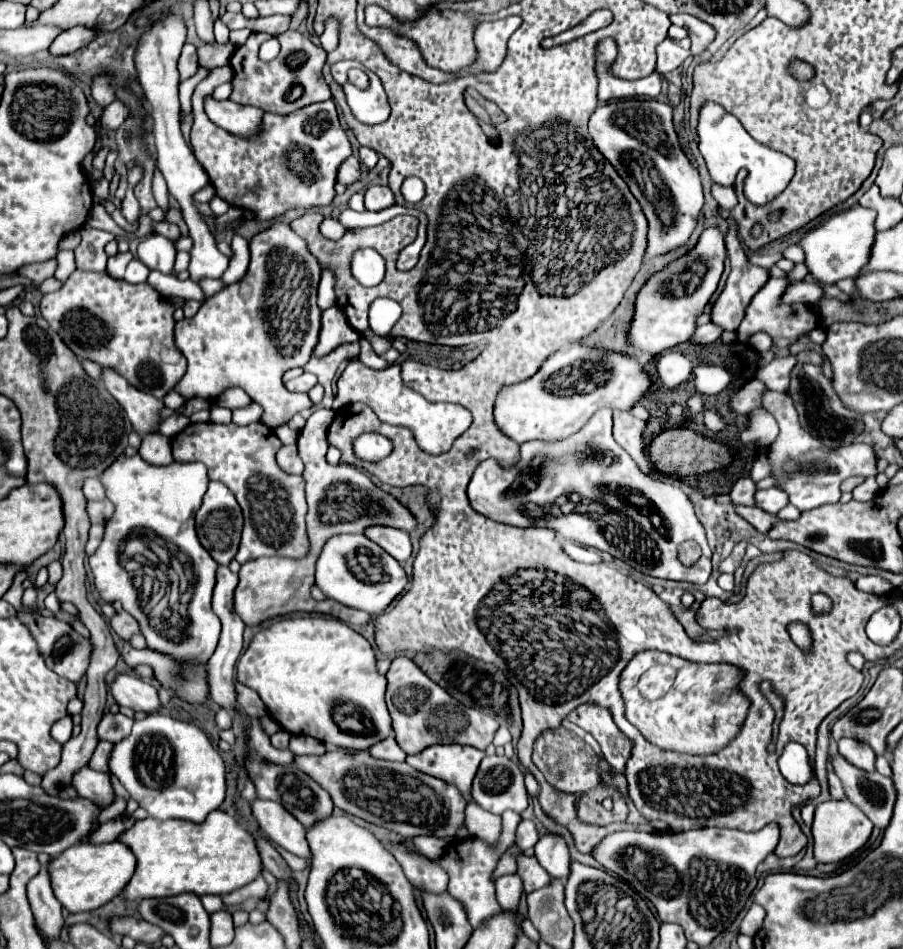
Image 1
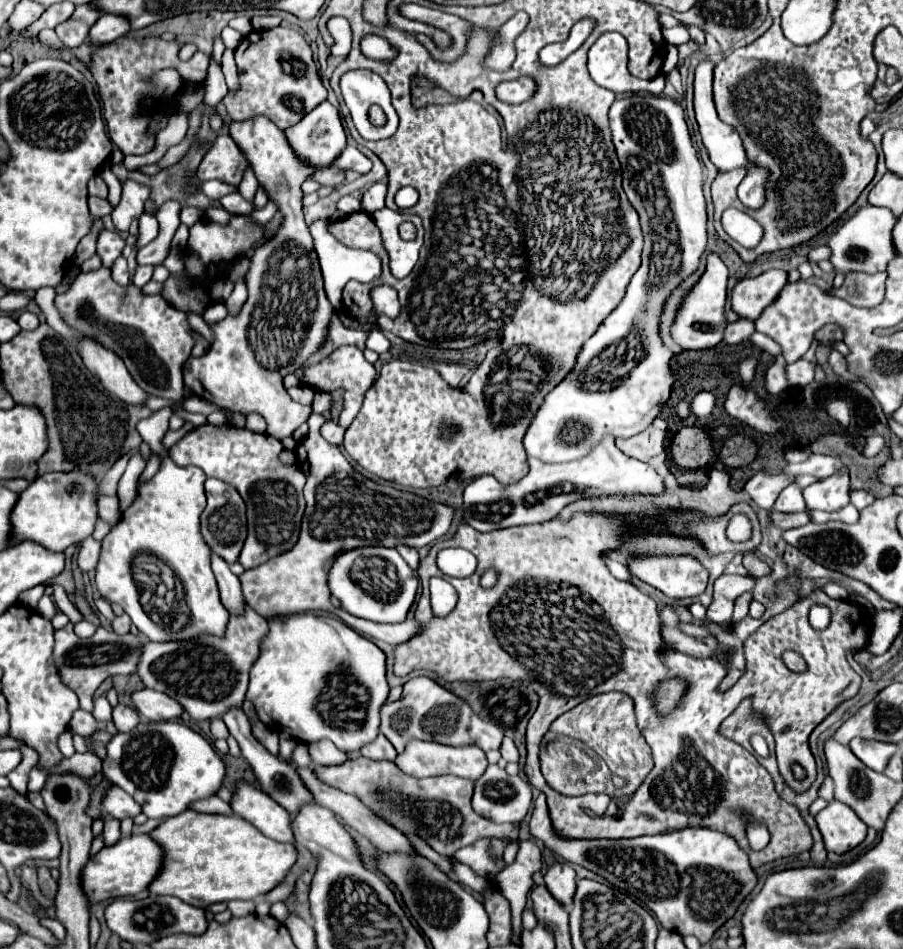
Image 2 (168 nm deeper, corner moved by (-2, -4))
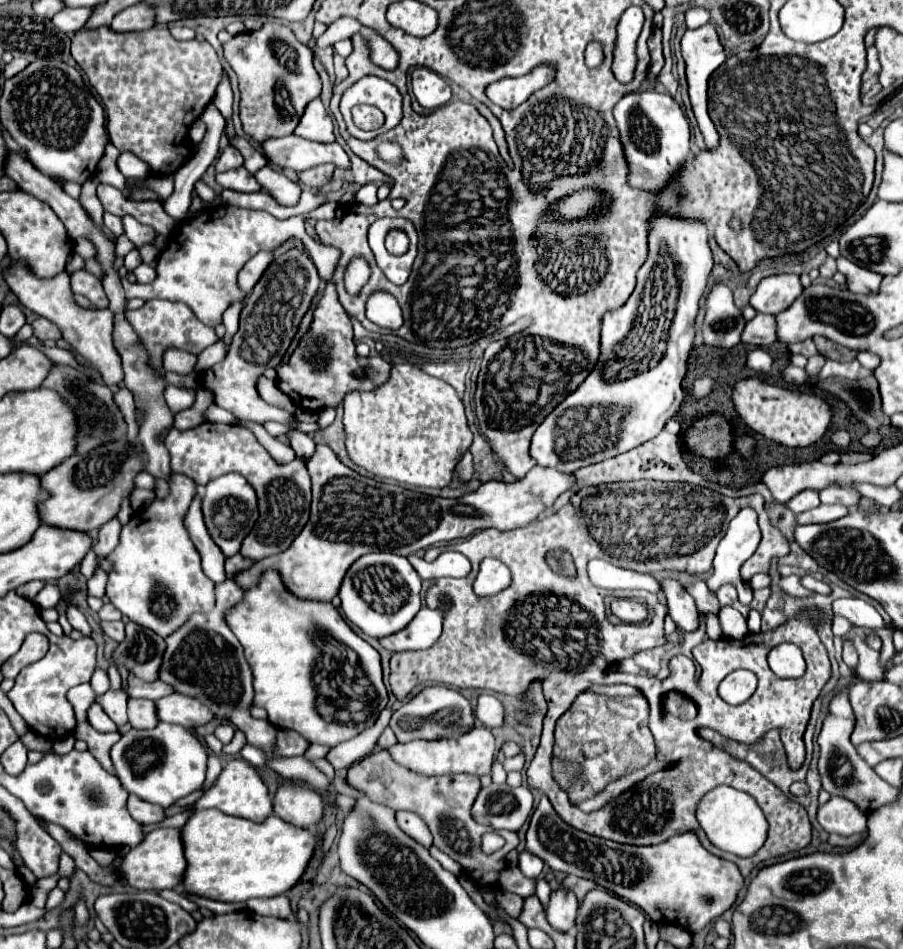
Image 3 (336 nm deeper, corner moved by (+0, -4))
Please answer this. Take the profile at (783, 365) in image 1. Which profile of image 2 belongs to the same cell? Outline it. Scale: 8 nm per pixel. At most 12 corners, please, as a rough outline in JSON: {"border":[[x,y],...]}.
{"border":[[797,360],[787,366],[791,386],[807,386],[815,376],[815,362]]}

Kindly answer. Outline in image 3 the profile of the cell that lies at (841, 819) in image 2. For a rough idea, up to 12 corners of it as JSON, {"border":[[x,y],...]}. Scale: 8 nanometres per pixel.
{"border":[[839,796],[819,808],[817,820],[829,834],[867,830],[867,816]]}

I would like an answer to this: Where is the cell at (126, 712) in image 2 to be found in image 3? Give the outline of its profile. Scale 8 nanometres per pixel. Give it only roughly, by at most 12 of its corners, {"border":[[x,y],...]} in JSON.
{"border":[[151,700],[127,702],[131,728],[157,726]]}

